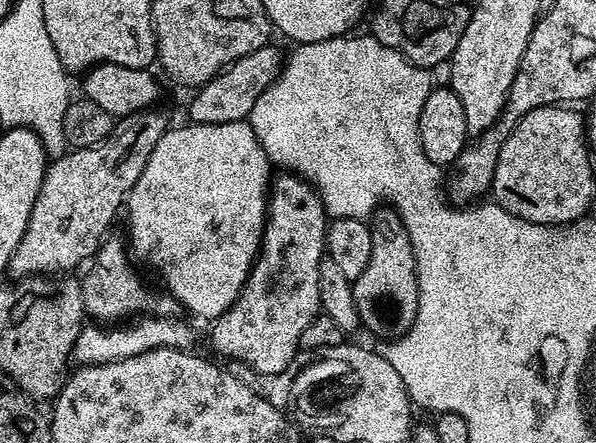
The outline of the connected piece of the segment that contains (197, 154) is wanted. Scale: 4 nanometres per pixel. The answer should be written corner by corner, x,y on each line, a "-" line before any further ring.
249,120
233,121
232,123
216,123
215,125
196,125
185,123
179,129
167,128
166,133
152,147
152,155
148,155
148,163
144,163
144,171
140,171
140,179
130,189
130,195
124,202
124,217
130,224
129,244
132,246
132,253
135,258
147,261
156,272
162,276
165,292
178,300
183,310
195,313
198,317
213,319
219,317
237,299
239,293
246,288
246,280
250,274
250,268
258,258
258,248
262,245
262,233
266,229
266,202
268,190
272,180
272,164
266,156
264,147
258,142
257,136
251,127

